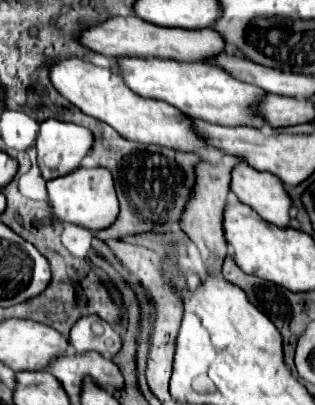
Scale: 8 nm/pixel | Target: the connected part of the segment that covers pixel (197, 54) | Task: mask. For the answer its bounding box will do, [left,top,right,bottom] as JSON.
[80,16,228,62]

